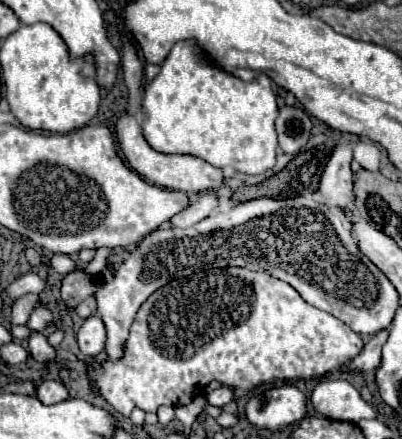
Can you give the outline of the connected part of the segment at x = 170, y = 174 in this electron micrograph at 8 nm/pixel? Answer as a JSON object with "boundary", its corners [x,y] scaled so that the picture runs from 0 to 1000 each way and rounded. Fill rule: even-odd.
{"boundary":[[[308,257],[303,267],[294,267],[294,276],[284,280],[289,289],[289,317],[294,330],[313,358],[313,367],[323,371],[323,380],[368,417],[383,417],[393,426],[413,426],[413,431],[438,431],[438,435],[463,435],[463,440],[498,440],[512,431],[542,431],[557,412],[552,385],[483,358],[483,353],[413,353],[413,349],[393,349],[383,344],[358,308],[353,294],[343,289],[343,276],[333,262]]]}

